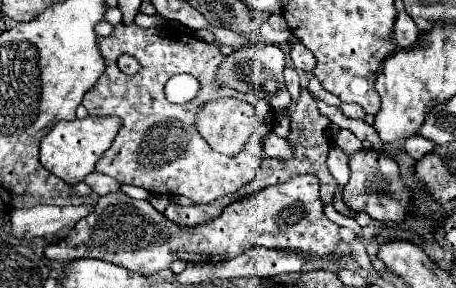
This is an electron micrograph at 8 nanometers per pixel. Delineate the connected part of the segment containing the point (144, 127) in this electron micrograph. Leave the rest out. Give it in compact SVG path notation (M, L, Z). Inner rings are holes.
M116 24L110 36L98 36L98 48L106 60L106 70L96 82L96 86L84 96L82 104L92 116L118 116L122 118L122 128L114 144L104 152L96 170L116 178L120 184L142 186L150 194L186 196L192 202L208 204L220 196L228 196L240 190L244 184L252 182L256 170L262 162L262 146L246 146L238 156L216 154L204 142L194 126L194 114L200 104L218 98L238 98L254 106L260 114L260 122L272 128L274 116L270 106L252 94L238 92L228 86L220 86L214 80L214 72L226 58L220 46L202 42L190 34L182 34L172 28L140 28L136 24ZM120 54L132 54L142 64L136 76L126 76L116 66ZM174 74L192 74L200 82L200 94L186 104L170 104L164 96L164 84Z

